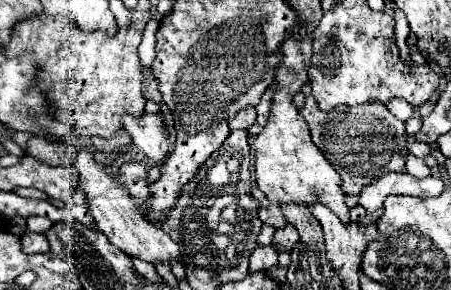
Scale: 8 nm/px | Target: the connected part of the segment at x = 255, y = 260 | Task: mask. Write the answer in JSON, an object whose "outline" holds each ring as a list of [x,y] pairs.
{"outline":[[[257,247],[255,253],[251,255],[251,265],[249,265],[249,273],[257,273],[257,271],[267,271],[269,267],[277,265],[277,253],[273,247]]]}

